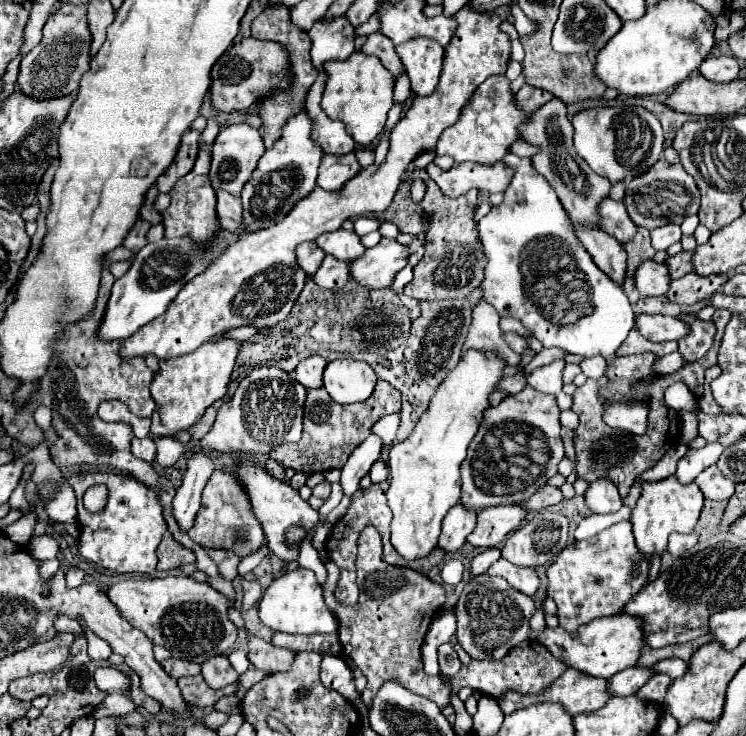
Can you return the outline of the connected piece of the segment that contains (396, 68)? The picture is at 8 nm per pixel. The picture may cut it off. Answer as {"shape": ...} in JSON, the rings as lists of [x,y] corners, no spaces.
{"shape":[[[376,32],[376,34],[370,34],[362,46],[362,52],[364,54],[374,54],[380,58],[380,62],[384,64],[386,70],[390,70],[394,76],[398,76],[404,68],[402,68],[402,62],[400,58],[396,56],[396,50],[394,50],[394,44],[392,40],[388,40],[384,34]]]}

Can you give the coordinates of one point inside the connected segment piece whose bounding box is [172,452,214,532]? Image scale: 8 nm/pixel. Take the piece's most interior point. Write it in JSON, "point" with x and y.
{"point":[186,502]}

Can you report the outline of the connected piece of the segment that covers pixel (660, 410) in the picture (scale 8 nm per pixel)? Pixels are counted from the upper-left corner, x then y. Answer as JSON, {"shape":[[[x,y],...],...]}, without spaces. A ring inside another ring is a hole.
{"shape":[[[716,310],[712,320],[718,328],[716,332],[716,338],[714,338],[714,344],[712,348],[708,350],[708,356],[704,356],[704,360],[696,362],[696,364],[686,364],[684,368],[680,368],[678,372],[674,374],[668,374],[668,376],[654,376],[654,378],[644,378],[640,380],[634,388],[632,388],[632,398],[642,398],[642,402],[648,404],[648,430],[644,436],[634,436],[634,434],[622,434],[622,432],[616,432],[614,428],[610,428],[606,422],[604,422],[604,400],[600,396],[600,388],[606,384],[606,378],[602,380],[586,380],[586,384],[582,384],[576,394],[572,396],[574,398],[574,406],[572,410],[580,416],[580,426],[576,430],[576,436],[574,436],[574,446],[576,446],[576,474],[588,482],[596,480],[598,476],[604,476],[604,478],[612,478],[614,484],[616,484],[620,496],[626,498],[630,486],[634,484],[634,480],[648,468],[652,468],[658,458],[666,452],[668,446],[674,444],[674,438],[678,436],[678,428],[676,428],[676,412],[672,408],[668,408],[664,404],[664,392],[670,384],[674,382],[684,382],[694,396],[702,396],[704,394],[704,372],[706,368],[718,364],[718,346],[722,342],[722,336],[724,336],[724,328],[730,320],[730,312],[728,310]],[[580,440],[584,440],[584,446],[580,450]]]}

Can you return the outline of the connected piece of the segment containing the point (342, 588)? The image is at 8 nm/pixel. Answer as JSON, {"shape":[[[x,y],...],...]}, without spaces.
{"shape":[[[378,482],[378,484],[372,484],[370,488],[358,488],[358,492],[352,496],[352,504],[348,508],[348,512],[344,514],[344,518],[340,518],[336,522],[336,528],[332,528],[332,536],[328,538],[328,544],[326,544],[326,552],[330,556],[330,560],[336,562],[336,566],[340,568],[340,582],[338,582],[338,588],[336,588],[336,598],[340,602],[346,602],[346,604],[354,604],[358,596],[354,596],[354,590],[350,588],[356,588],[356,568],[354,568],[354,560],[356,560],[356,538],[360,534],[360,530],[368,524],[376,526],[382,534],[383,542],[383,560],[386,560],[388,564],[396,564],[396,566],[408,566],[410,570],[416,570],[416,572],[430,572],[432,566],[440,564],[444,554],[440,554],[440,550],[432,550],[432,556],[426,556],[424,560],[416,560],[416,562],[406,562],[406,560],[400,560],[400,556],[396,556],[396,550],[392,548],[390,544],[390,520],[392,520],[392,514],[388,514],[388,504],[386,504],[386,490],[388,490],[388,482]]]}

